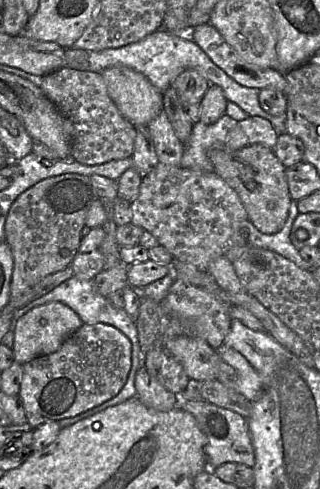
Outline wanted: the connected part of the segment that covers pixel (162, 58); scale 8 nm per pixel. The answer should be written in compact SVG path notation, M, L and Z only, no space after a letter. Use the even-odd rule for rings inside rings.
M157 30L140 41L122 47L88 52L85 59L85 62L81 64L75 63L73 69L101 73L109 67L124 65L145 75L161 93L182 72L196 70L207 79L210 85L214 84L221 87L228 102L235 103L250 117L256 116L269 121L279 135L286 132L285 116L273 116L261 108L259 104L259 92L261 89L249 88L237 83L219 68L190 37L179 37L164 30Z

